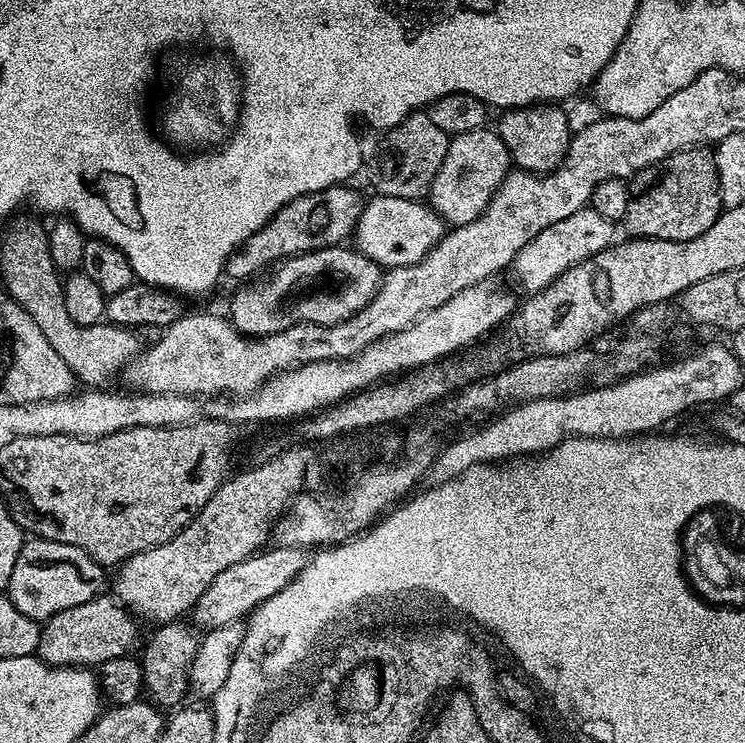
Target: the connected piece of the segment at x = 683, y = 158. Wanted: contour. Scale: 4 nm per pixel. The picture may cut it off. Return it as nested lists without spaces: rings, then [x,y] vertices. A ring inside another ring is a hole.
[[[707,147],[686,148],[672,156],[662,158],[656,164],[646,166],[627,181],[628,205],[624,215],[623,227],[628,227],[627,235],[646,240],[689,240],[706,234],[710,226],[719,218],[722,205],[720,202],[720,183],[716,173],[716,157]]]

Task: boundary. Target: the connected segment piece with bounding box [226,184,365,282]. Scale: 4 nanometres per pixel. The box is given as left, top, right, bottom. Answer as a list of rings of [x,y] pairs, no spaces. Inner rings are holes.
[[[334,184],[326,190],[311,192],[286,202],[286,206],[282,206],[282,210],[278,210],[278,214],[273,216],[270,222],[266,222],[266,226],[262,226],[262,230],[258,230],[241,248],[237,248],[229,256],[227,275],[240,280],[236,282],[244,282],[263,273],[281,258],[298,256],[301,252],[313,252],[319,248],[343,245],[347,241],[344,239],[347,236],[349,239],[355,233],[356,223],[365,205],[365,201],[360,200],[359,194],[348,187],[352,186]],[[247,276],[252,277],[247,278]]]

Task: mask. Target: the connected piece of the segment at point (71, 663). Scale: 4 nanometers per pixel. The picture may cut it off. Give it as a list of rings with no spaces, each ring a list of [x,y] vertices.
[[[101,594],[90,602],[82,602],[82,606],[70,606],[70,610],[62,610],[58,614],[54,614],[49,620],[43,621],[35,655],[56,668],[101,666],[112,657],[125,655],[129,651],[128,647],[136,640],[138,624],[132,613],[127,611],[119,600],[111,595],[108,596]]]

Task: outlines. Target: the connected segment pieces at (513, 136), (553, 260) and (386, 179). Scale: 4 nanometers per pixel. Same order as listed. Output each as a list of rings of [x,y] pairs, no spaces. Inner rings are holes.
[[[539,104],[507,109],[500,120],[498,131],[502,142],[506,142],[510,160],[517,169],[543,174],[553,172],[568,154],[568,143],[572,141],[574,128],[568,125],[567,114],[559,105]]]
[[[591,206],[570,214],[570,218],[562,218],[536,235],[531,244],[522,246],[514,261],[517,278],[528,287],[529,293],[542,291],[570,266],[580,260],[589,260],[594,254],[611,247],[616,238],[614,228],[616,226],[613,221],[602,218],[602,214],[598,214]]]
[[[427,111],[412,112],[398,126],[383,133],[372,164],[372,184],[381,196],[420,200],[429,195],[434,178],[446,158],[449,137],[434,122]]]

